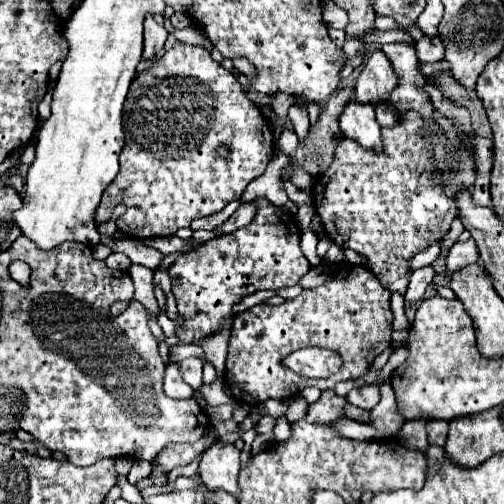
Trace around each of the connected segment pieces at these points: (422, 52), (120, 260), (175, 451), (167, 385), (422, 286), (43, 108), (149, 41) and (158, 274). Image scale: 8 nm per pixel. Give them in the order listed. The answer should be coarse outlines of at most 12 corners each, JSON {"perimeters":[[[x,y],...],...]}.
{"perimeters":[[[422,36],[414,44],[422,64],[440,62],[444,44]],[[110,254],[106,264],[116,270],[128,270],[126,254]],[[216,438],[168,444],[156,462],[166,472],[190,464]],[[178,364],[166,366],[164,394],[190,398],[194,390],[180,378]],[[430,266],[412,272],[404,294],[406,306],[424,298],[432,282]],[[48,91],[38,105],[38,118],[51,115],[52,92]],[[152,16],[144,20],[144,60],[164,48],[168,32]],[[164,266],[154,272],[154,282],[162,290],[170,292],[170,276]]]}

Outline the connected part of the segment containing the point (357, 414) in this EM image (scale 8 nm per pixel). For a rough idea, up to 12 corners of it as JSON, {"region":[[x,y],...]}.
{"region":[[344,406],[344,416],[356,422],[368,422],[366,410],[352,406]]}

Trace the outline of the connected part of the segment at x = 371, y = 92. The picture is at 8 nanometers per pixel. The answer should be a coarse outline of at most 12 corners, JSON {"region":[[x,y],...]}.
{"region":[[384,52],[360,68],[354,100],[380,104],[398,80]]}

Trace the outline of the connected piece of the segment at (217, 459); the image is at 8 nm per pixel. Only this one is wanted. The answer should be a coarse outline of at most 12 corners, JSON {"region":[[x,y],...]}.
{"region":[[214,442],[200,458],[208,490],[240,496],[240,450]]}

